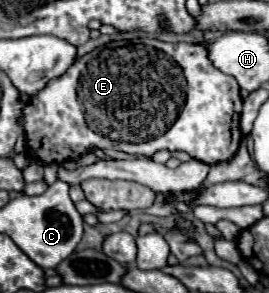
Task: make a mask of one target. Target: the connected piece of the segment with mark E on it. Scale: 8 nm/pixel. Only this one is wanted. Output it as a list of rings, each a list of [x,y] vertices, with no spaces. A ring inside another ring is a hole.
[[[117,39],[111,41],[103,47],[93,49],[91,53],[87,53],[85,57],[79,57],[73,67],[59,79],[51,81],[43,91],[39,91],[37,97],[21,97],[25,99],[25,107],[23,107],[23,127],[25,127],[25,135],[27,135],[27,145],[29,145],[29,155],[37,157],[43,163],[63,163],[63,161],[71,161],[77,159],[79,155],[87,153],[89,147],[99,147],[99,149],[117,149],[117,151],[125,151],[137,157],[151,157],[155,151],[185,151],[189,153],[193,159],[203,161],[207,165],[215,165],[219,161],[231,161],[231,157],[237,153],[239,143],[241,143],[241,129],[239,129],[239,115],[241,115],[241,93],[239,93],[239,85],[231,75],[221,73],[219,69],[215,69],[211,65],[211,61],[207,57],[203,57],[203,47],[199,45],[187,45],[187,43],[163,43],[157,39],[133,39],[133,41],[125,41],[125,39]],[[145,129],[167,129],[165,133],[161,133],[159,137],[147,139],[145,141]]]

